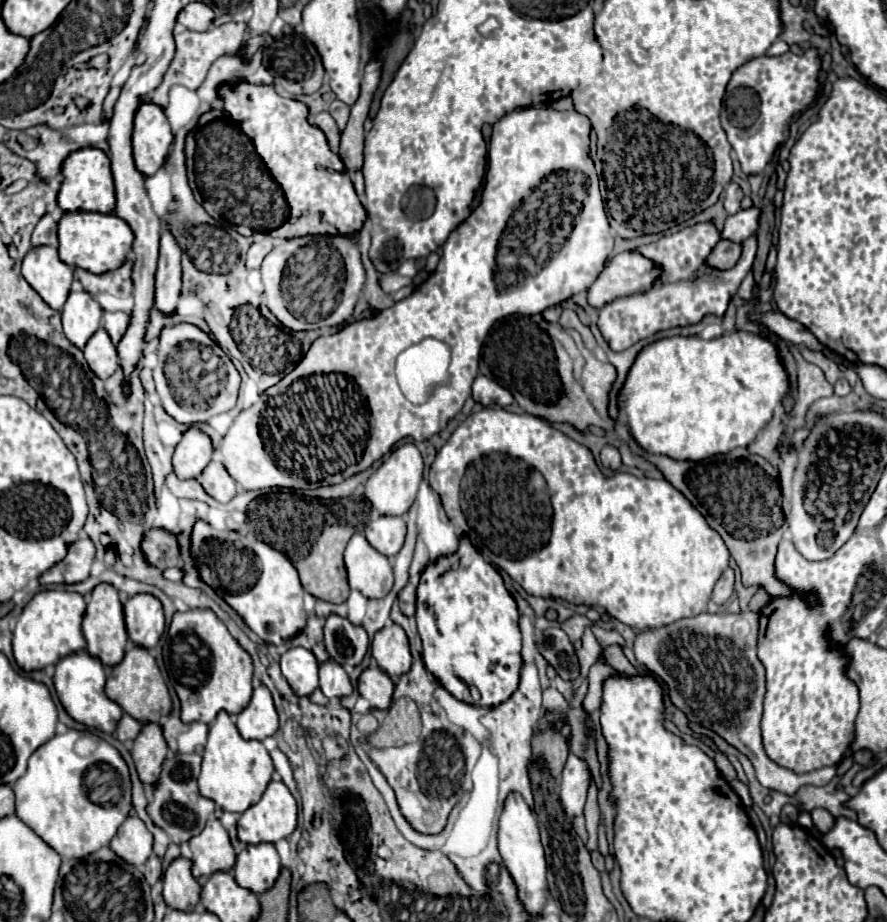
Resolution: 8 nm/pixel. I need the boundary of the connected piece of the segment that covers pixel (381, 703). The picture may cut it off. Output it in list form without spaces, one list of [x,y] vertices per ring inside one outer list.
[[[372,667],[372,669],[362,671],[358,679],[358,691],[370,703],[372,709],[386,711],[390,707],[394,683],[378,667]]]

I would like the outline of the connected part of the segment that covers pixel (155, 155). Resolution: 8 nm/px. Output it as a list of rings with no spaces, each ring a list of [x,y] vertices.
[[[142,103],[136,111],[132,135],[134,161],[138,171],[146,177],[152,177],[164,165],[172,141],[174,135],[162,107],[154,103]]]

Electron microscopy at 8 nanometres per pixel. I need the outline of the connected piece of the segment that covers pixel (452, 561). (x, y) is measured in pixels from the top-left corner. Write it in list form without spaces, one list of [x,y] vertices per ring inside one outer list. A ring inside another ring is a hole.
[[[464,537],[454,555],[440,557],[436,563],[430,563],[420,577],[418,585],[418,603],[416,603],[416,621],[418,633],[422,637],[422,659],[424,667],[434,675],[434,679],[452,693],[458,701],[476,705],[476,707],[496,707],[504,703],[518,687],[518,677],[522,669],[522,641],[518,627],[518,607],[512,595],[506,591],[500,573],[482,559],[474,545]],[[472,687],[478,691],[478,699],[472,697]]]

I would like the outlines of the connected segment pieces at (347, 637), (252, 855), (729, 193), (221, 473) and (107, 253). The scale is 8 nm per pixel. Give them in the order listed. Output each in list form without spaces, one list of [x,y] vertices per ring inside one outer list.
[[[332,613],[324,625],[324,645],[340,665],[358,665],[368,651],[370,639],[362,625],[352,625],[346,617]]]
[[[272,843],[246,845],[246,849],[236,857],[234,879],[238,885],[254,893],[264,893],[274,885],[280,869],[280,855]]]
[[[736,183],[726,185],[726,195],[724,195],[724,209],[728,215],[734,215],[740,211],[740,201],[742,201],[742,189]]]
[[[210,461],[200,475],[200,485],[204,491],[220,503],[228,503],[236,493],[236,481],[228,475],[226,467],[220,461]]]
[[[64,213],[58,223],[58,239],[60,239],[60,259],[72,267],[82,267],[90,273],[106,273],[124,265],[128,251],[134,241],[134,233],[126,221],[116,217],[114,213]]]

